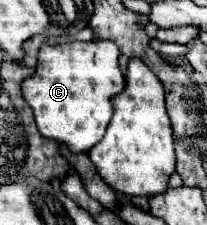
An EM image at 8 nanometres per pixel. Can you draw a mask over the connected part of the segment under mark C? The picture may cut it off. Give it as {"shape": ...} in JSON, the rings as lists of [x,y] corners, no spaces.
{"shape":[[[73,41],[65,45],[43,45],[39,49],[39,63],[35,73],[21,83],[23,97],[31,105],[35,113],[35,123],[41,135],[65,143],[73,153],[89,151],[95,143],[99,143],[105,135],[105,127],[111,121],[111,97],[121,93],[125,87],[125,79],[119,66],[119,49],[113,41]]]}

